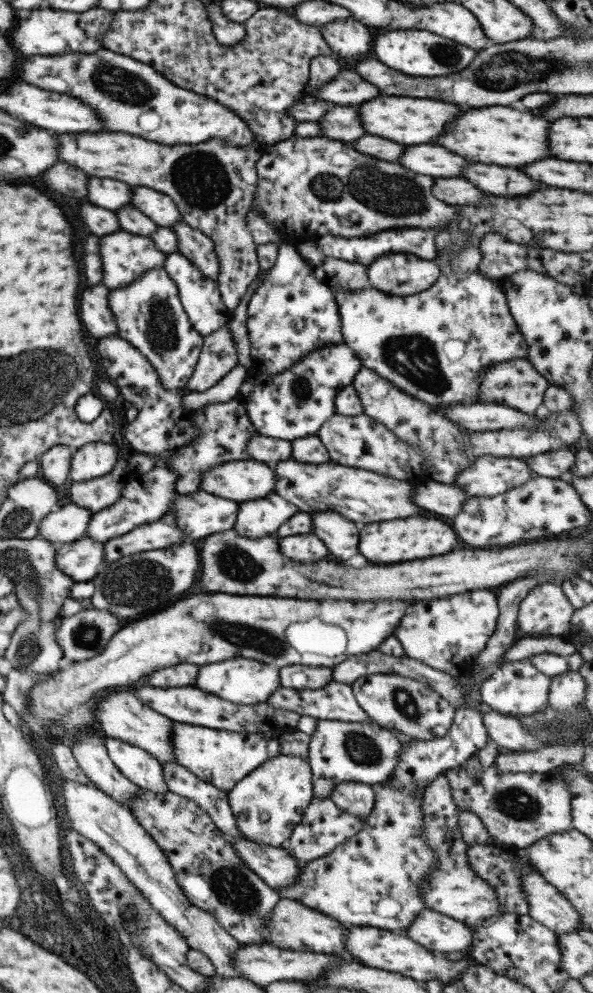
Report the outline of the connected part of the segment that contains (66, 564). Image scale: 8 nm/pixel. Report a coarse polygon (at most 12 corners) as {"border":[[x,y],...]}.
{"border":[[85,537],[56,545],[56,565],[76,583],[105,564],[103,542]]}

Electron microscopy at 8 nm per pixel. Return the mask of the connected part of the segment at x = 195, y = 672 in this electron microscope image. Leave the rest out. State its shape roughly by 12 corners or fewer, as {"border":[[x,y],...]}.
{"border":[[200,665],[155,670],[144,682],[153,687],[194,687]]}

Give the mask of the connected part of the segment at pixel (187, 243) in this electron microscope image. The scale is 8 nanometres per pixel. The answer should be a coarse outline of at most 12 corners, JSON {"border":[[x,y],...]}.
{"border":[[184,221],[170,226],[179,253],[217,281],[213,240]]}

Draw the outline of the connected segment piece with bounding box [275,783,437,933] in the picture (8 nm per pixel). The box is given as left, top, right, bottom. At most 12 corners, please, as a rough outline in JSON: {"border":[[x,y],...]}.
{"border":[[372,785],[362,829],[275,890],[402,933],[437,866],[425,788]]}

